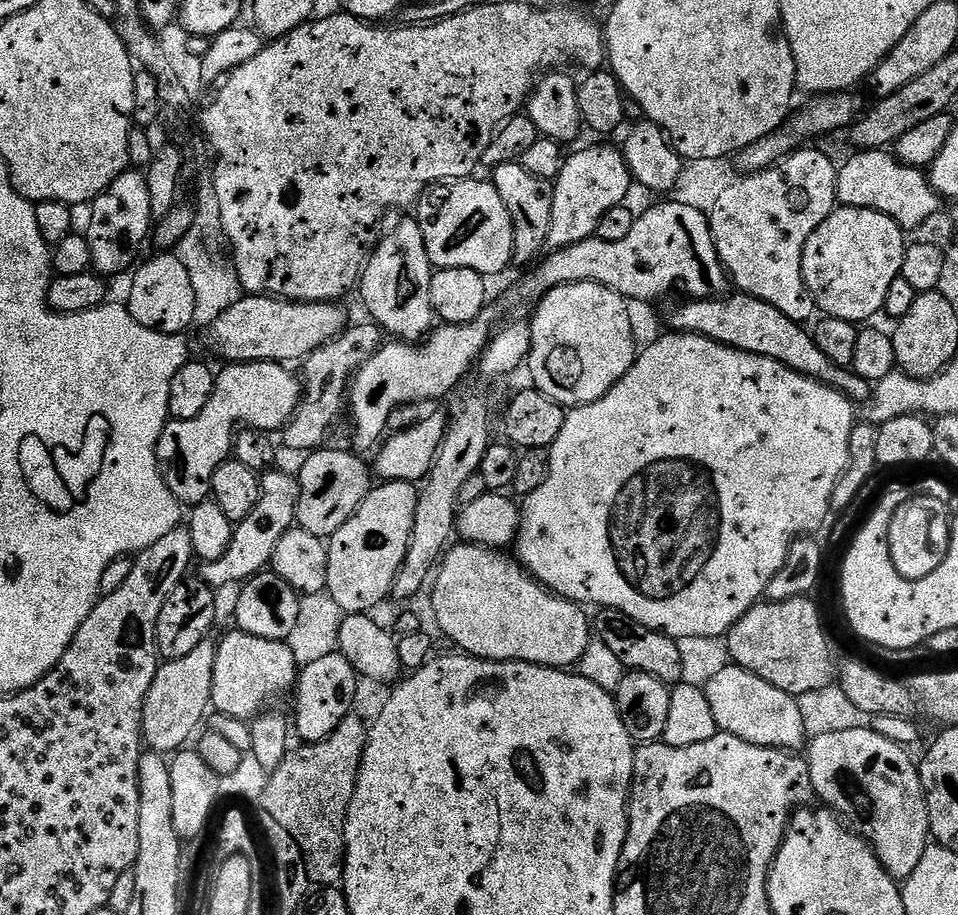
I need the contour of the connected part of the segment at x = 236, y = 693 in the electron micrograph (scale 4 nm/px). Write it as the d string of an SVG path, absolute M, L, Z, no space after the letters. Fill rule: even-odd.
M239 630L231 631L219 637L216 646L211 707L221 716L251 721L261 714L267 700L274 699L287 688L289 691L296 684L298 665L285 641L254 638Z

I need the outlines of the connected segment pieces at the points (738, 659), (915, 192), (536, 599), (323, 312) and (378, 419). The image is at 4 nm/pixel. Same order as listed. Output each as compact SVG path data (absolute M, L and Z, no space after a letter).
M808 596L790 598L786 602L768 600L755 604L729 630L726 643L735 667L745 668L791 696L799 697L834 684L832 648L820 621L820 612Z
M860 150L852 155L856 156L850 157L849 160L845 162L845 164L841 163L836 174L836 199L841 205L843 205L843 207L869 208L875 212L881 212L890 218L894 218L894 222L898 222L901 228L905 230L917 230L918 228L922 227L924 223L926 223L927 219L930 218L931 215L934 215L934 213L941 211L942 197L940 197L940 195L938 195L938 193L933 190L931 179L929 179L929 177L925 175L921 169L911 168L910 166L901 164L900 161L896 159L895 155L893 155L893 153L888 150Z
M456 542L445 551L439 565L438 571L435 573L434 579L430 584L430 592L432 588L432 616L436 619L438 627L444 631L444 636L448 640L453 640L457 644L461 653L477 656L480 660L517 660L518 662L530 662L538 666L546 666L547 668L571 669L582 658L582 654L586 654L589 642L594 638L593 629L590 627L590 616L587 616L585 609L577 604L574 600L567 600L565 596L558 596L551 592L549 588L545 588L543 584L539 584L523 564L517 562L511 555L505 554L503 551L495 548L483 548L477 544L466 544Z
M244 294L240 301L207 325L204 344L224 362L253 364L256 360L271 360L283 365L287 365L288 360L300 362L344 331L346 321L340 307L336 302L301 304L267 294Z
M485 307L478 318L465 324L441 323L423 342L385 343L356 371L348 402L350 424L352 420L352 428L356 431L354 448L357 453L371 453L385 439L384 427L388 419L403 404L420 404L423 400L440 400L450 395L463 382L464 375L477 367L480 355L492 340L496 319L500 316L499 310L492 307Z

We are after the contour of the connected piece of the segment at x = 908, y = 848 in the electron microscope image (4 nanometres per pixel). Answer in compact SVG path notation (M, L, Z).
M869 726L811 737L806 748L810 778L816 791L815 799L823 807L831 808L837 816L847 821L852 831L871 844L878 862L882 862L882 866L897 882L908 880L910 874L914 874L918 862L922 862L922 854L930 846L928 797L920 781L917 761L912 761L908 752L905 745L895 744Z

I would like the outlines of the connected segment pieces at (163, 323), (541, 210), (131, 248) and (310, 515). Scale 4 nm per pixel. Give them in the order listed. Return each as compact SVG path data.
M175 254L158 255L162 256L152 256L148 261L145 259L131 273L132 285L128 288L126 307L134 322L142 322L142 326L158 330L167 336L178 336L187 333L187 328L195 325L193 283L190 282L186 266Z
M517 162L491 169L490 182L498 190L502 202L506 202L506 210L512 219L514 226L513 261L517 265L519 263L531 265L545 251L548 243L550 218L554 210L553 181L537 178L534 174L530 174L530 170L526 170L526 166Z
M125 170L90 204L92 221L88 224L86 235L90 242L92 268L104 278L120 276L124 271L127 273L141 259L140 247L146 242L149 243L150 233L154 228L147 175L143 171L132 171Z
M328 447L307 453L303 457L304 465L298 471L300 497L296 500L296 524L321 538L330 538L342 530L374 487L374 476L369 465L367 468L355 451L339 452Z

